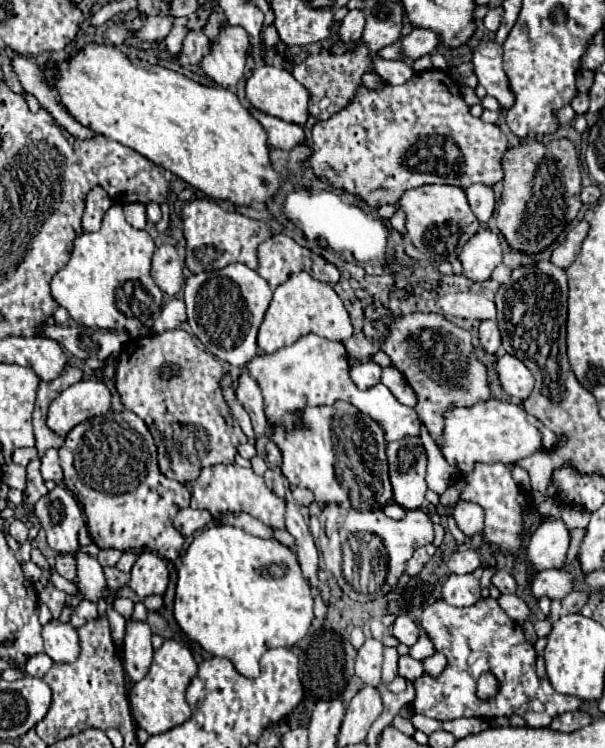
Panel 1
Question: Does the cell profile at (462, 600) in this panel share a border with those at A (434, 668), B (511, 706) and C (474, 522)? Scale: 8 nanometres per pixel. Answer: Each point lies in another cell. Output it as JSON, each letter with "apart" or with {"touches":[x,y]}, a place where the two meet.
{"A":"apart","B":{"touches":[458,606]},"C":"apart"}

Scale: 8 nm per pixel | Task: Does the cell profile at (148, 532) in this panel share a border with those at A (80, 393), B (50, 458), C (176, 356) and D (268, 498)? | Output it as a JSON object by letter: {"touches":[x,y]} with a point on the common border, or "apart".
{"A":{"touches":[85,419]},"B":{"touches":[60,465]},"C":{"touches":[156,448]},"D":{"touches":[190,495]}}

